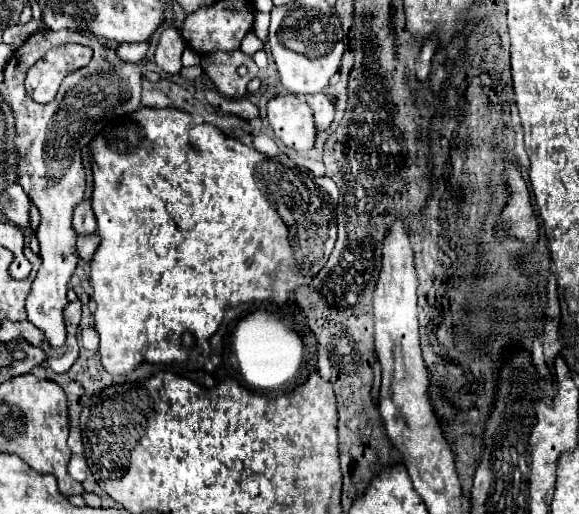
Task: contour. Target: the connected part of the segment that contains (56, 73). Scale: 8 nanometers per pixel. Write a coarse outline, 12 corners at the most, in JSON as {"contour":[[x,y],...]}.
{"contour":[[52,48],[26,74],[26,92],[52,102],[62,80],[84,68],[92,50]]}

